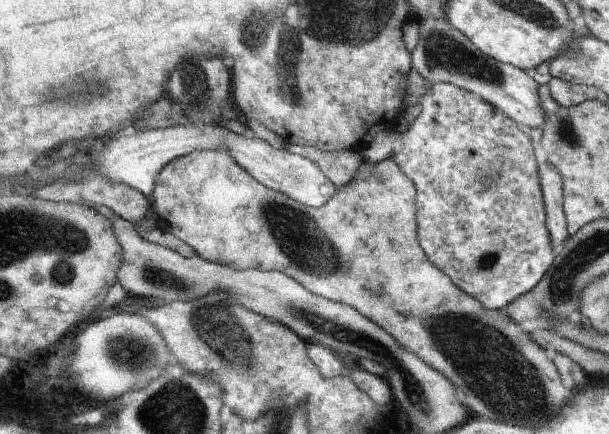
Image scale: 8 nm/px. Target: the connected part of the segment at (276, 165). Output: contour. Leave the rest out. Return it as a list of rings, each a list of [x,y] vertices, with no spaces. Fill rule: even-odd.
[[[190,123],[144,132],[129,129],[97,143],[98,157],[94,168],[116,182],[134,187],[152,204],[157,174],[175,157],[187,156],[197,150],[225,150],[255,181],[278,191],[307,207],[320,208],[335,193],[335,187],[323,175],[318,165],[299,154],[275,149],[266,141],[251,134],[235,134],[218,125],[194,126]]]

